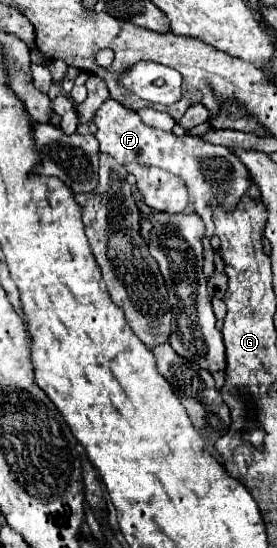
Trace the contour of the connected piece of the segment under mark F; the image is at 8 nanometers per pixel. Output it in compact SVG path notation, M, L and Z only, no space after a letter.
M107 99L99 107L93 123L99 129L97 139L101 143L101 151L115 157L121 165L135 161L141 165L153 165L165 169L181 177L187 183L189 201L195 213L201 215L205 221L207 237L211 237L215 229L211 215L217 203L223 203L225 209L233 209L237 201L245 195L249 185L253 183L245 165L241 165L241 161L237 161L237 157L233 157L233 153L227 147L205 143L201 137L189 137L189 135L177 137L167 131L155 131L147 127L135 111L129 111L115 99Z

